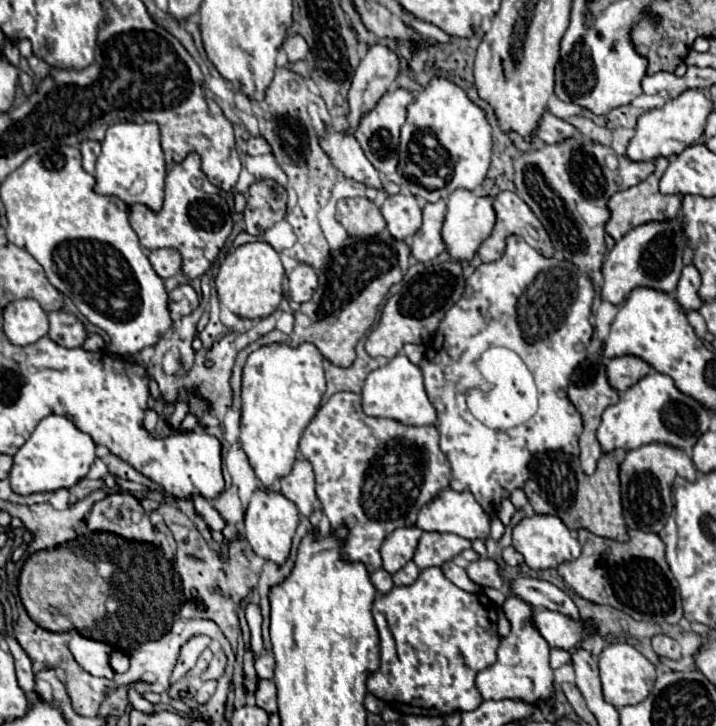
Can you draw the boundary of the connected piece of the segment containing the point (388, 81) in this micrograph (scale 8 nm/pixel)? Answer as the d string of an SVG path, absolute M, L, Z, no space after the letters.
M374 44L368 48L364 58L360 60L356 74L352 78L352 86L348 92L348 128L346 134L354 134L356 126L376 106L376 102L394 86L398 76L398 56L386 46Z

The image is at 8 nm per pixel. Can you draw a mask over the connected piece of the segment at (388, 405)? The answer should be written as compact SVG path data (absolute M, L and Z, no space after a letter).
M398 354L384 368L378 368L372 374L368 374L360 396L362 396L364 414L368 416L392 418L396 422L404 422L406 426L426 426L436 422L436 410L428 402L428 396L424 392L422 372L404 354Z

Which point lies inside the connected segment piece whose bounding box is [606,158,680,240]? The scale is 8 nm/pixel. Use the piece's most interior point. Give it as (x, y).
(641, 204)

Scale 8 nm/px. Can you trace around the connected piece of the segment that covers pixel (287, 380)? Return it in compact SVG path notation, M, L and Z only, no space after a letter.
M308 342L298 348L272 344L248 356L242 374L240 444L264 490L292 472L300 436L326 392L322 362L320 350Z

